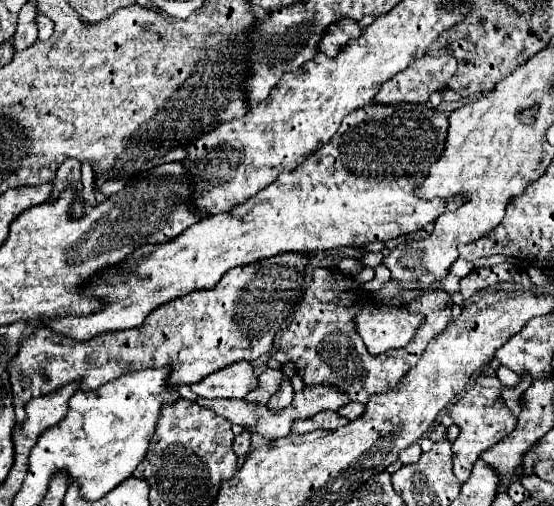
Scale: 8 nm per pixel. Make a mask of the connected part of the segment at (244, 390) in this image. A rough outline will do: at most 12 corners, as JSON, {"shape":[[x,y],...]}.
{"shape":[[249,361],[189,389],[203,399],[243,399],[257,387]]}

